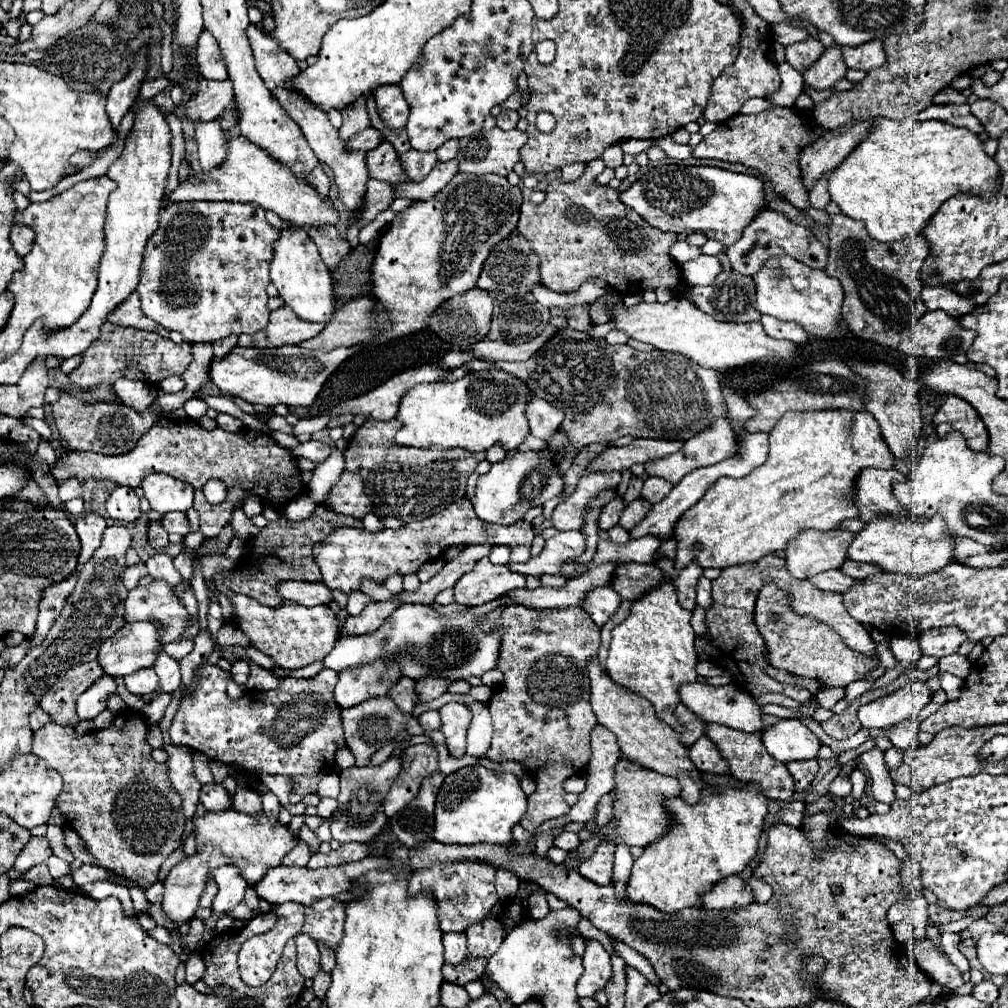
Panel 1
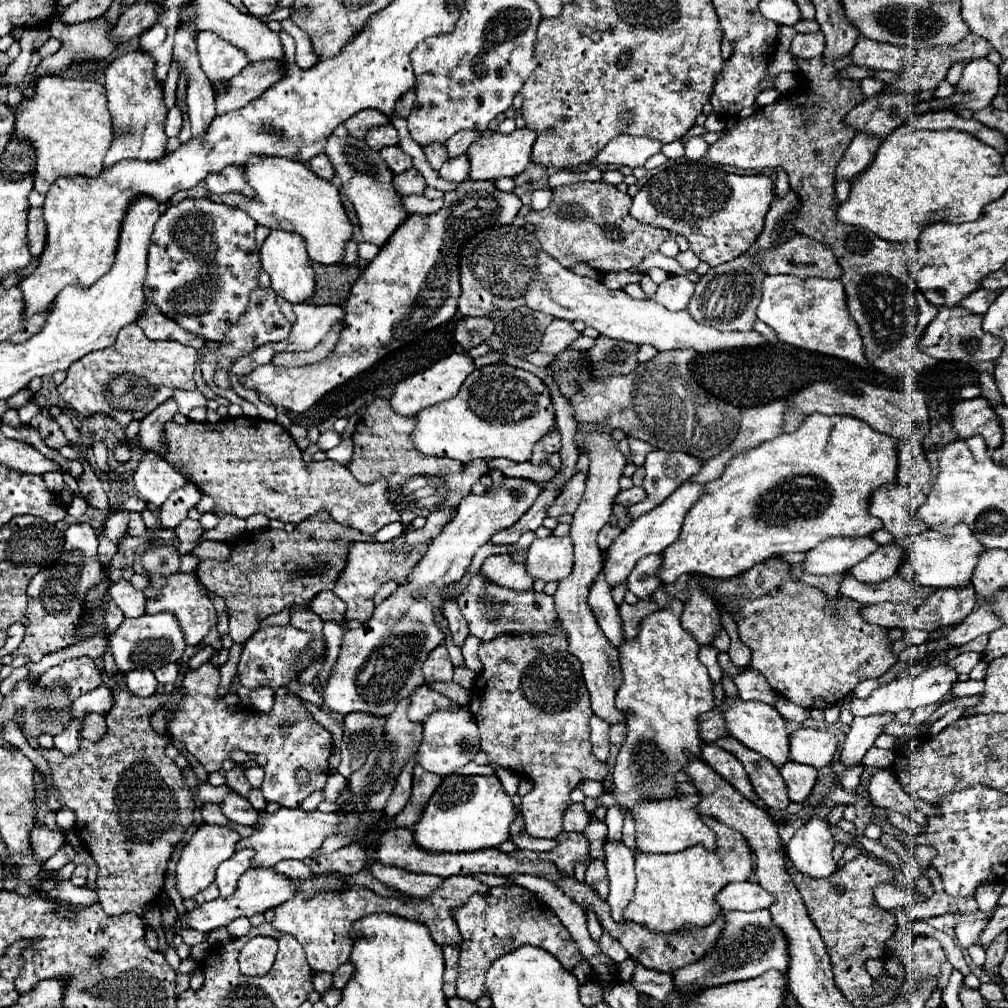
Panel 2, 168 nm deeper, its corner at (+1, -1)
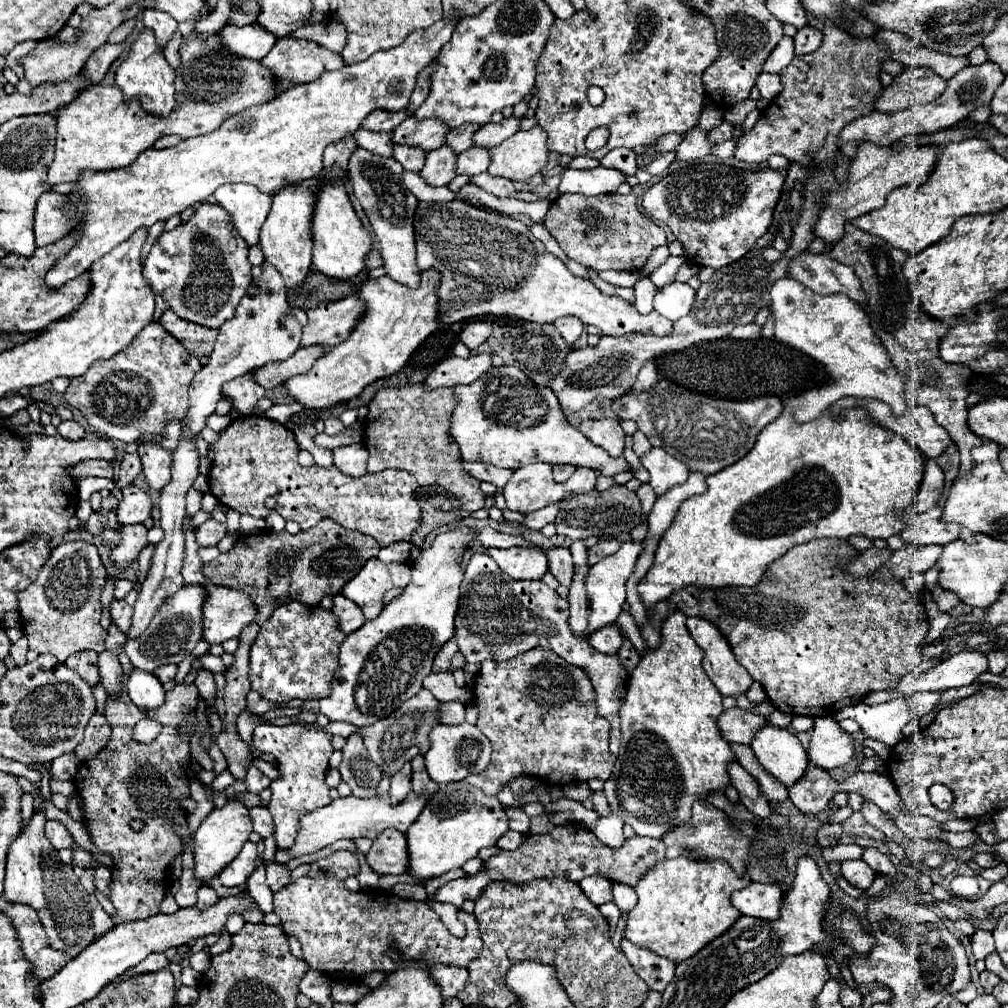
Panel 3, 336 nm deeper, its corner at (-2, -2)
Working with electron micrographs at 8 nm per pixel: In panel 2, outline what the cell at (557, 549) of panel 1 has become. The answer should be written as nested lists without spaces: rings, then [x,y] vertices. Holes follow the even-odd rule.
[[[546,537],[546,539],[534,539],[528,547],[526,557],[528,573],[534,579],[544,581],[562,581],[570,575],[574,565],[572,555],[572,541],[570,537]]]

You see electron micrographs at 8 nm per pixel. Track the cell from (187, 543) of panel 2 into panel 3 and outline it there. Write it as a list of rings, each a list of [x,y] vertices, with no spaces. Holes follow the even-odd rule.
[[[209,518],[201,526],[197,526],[197,530],[195,530],[197,544],[199,546],[215,546],[225,536],[225,530],[227,530],[225,524],[217,522],[215,518]]]

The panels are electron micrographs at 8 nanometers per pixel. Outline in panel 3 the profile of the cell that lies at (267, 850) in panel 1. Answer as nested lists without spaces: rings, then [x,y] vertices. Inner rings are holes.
[[[409,794],[399,806],[391,806],[389,796],[373,796],[373,798],[357,798],[357,796],[347,796],[347,798],[335,798],[331,804],[317,808],[315,812],[307,812],[299,818],[299,832],[295,836],[295,844],[291,848],[277,848],[275,850],[275,862],[277,864],[287,864],[293,858],[313,854],[337,840],[349,838],[349,840],[359,840],[359,838],[369,838],[375,840],[377,834],[381,834],[385,828],[395,828],[399,832],[407,832],[407,828],[415,822],[415,818],[421,814],[427,798]]]

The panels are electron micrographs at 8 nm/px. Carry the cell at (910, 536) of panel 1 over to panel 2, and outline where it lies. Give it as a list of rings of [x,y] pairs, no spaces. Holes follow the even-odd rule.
[[[958,525],[952,535],[930,529],[918,537],[906,537],[902,541],[896,541],[896,545],[900,545],[905,552],[904,561],[900,565],[900,575],[914,585],[928,585],[938,589],[968,587],[968,583],[972,583],[970,575],[974,575],[978,555],[984,551],[974,531],[970,531],[970,527],[966,525]]]

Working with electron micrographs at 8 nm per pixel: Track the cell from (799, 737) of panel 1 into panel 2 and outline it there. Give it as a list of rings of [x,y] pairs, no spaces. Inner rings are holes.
[[[798,729],[790,737],[790,759],[816,769],[832,763],[838,751],[838,739],[828,731]]]

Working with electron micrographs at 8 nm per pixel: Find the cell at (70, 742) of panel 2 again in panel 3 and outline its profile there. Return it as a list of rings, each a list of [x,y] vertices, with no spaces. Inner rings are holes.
[[[65,752],[59,758],[53,760],[51,766],[51,778],[59,778],[59,780],[73,780],[75,772],[77,772],[77,756],[75,752]]]

